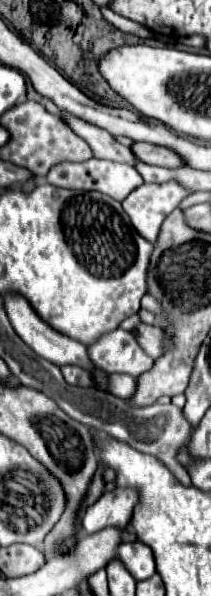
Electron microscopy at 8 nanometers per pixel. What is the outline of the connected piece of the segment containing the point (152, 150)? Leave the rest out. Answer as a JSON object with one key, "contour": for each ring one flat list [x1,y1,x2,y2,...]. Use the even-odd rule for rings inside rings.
{"contour":[[137,142,131,146,131,150,149,164,155,166,165,166,165,168,181,168,185,166,185,160,171,148,165,146,157,146,157,144,149,144,149,142]]}

